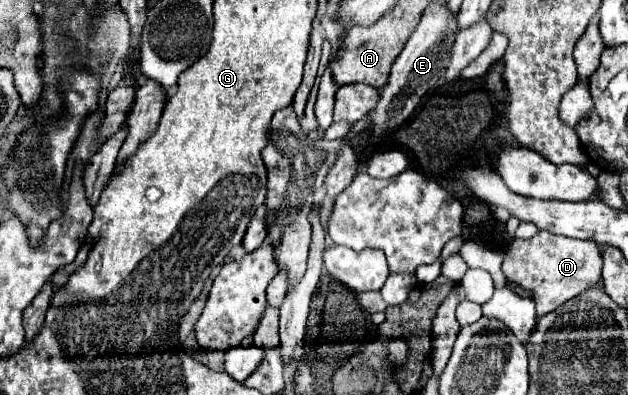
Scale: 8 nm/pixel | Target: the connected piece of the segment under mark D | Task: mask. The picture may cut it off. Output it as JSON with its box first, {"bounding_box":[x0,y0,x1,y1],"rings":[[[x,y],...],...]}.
{"bounding_box":[503,231,603,317],"rings":[[[539,231],[531,239],[515,239],[503,261],[505,277],[511,283],[533,291],[539,317],[555,311],[559,305],[581,295],[585,289],[599,287],[603,281],[601,267],[603,255],[595,241],[569,239],[563,235],[553,235],[551,231]]]}

